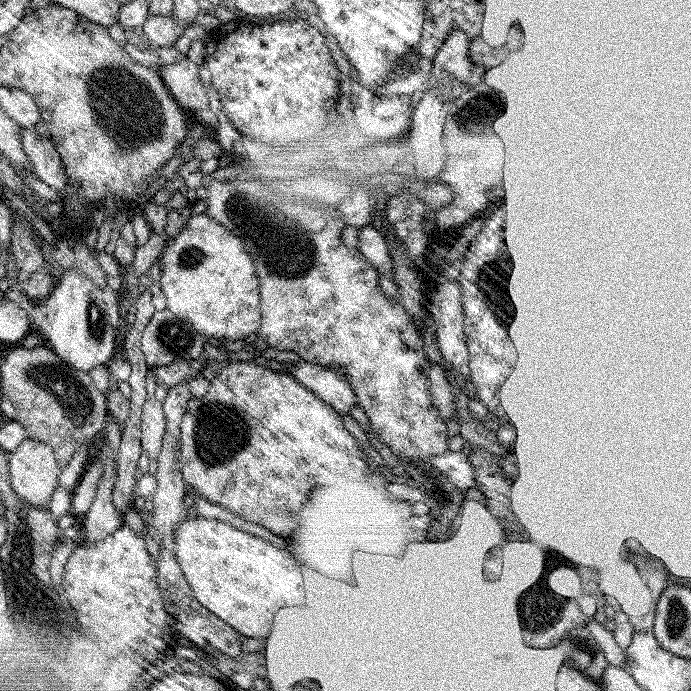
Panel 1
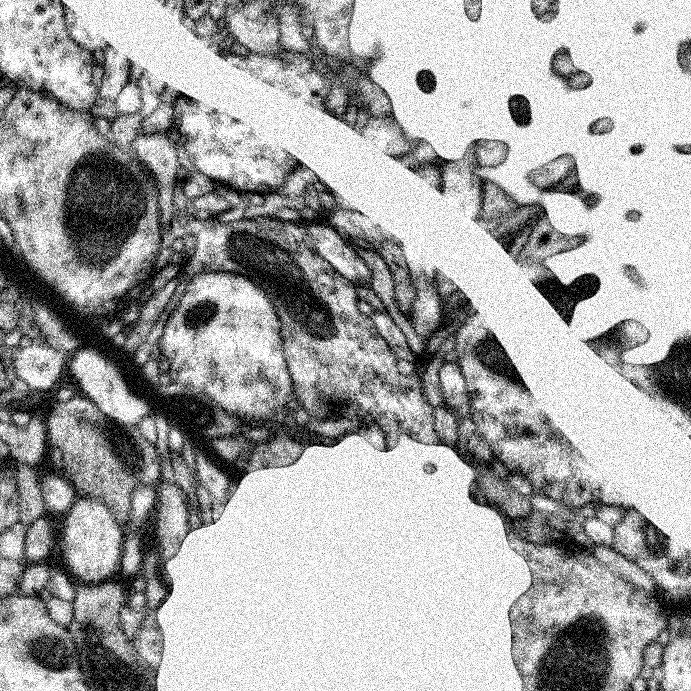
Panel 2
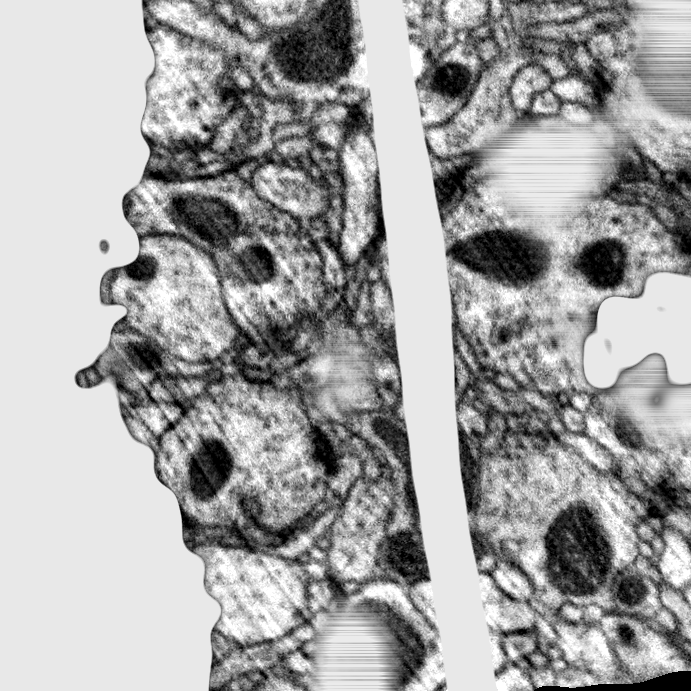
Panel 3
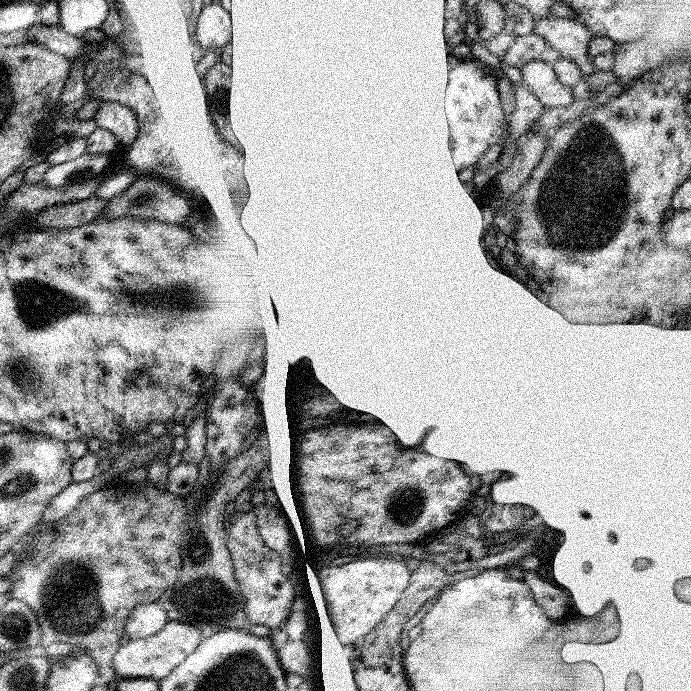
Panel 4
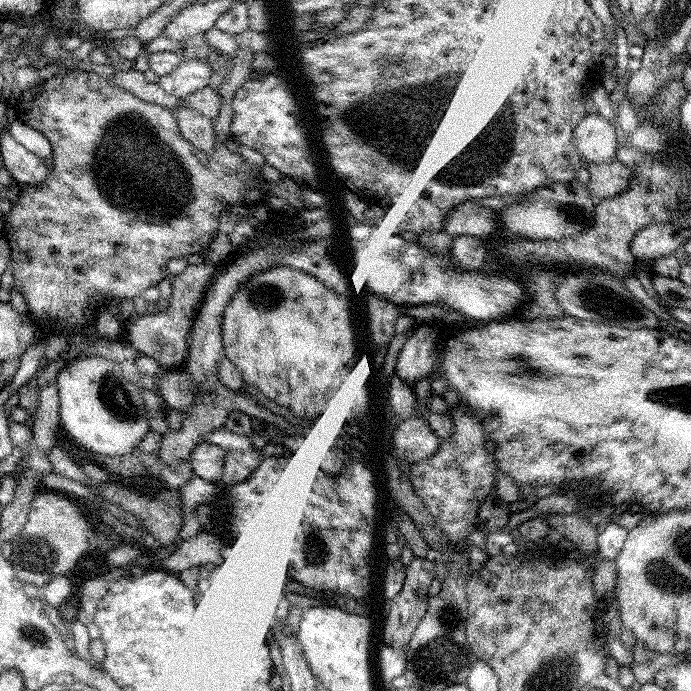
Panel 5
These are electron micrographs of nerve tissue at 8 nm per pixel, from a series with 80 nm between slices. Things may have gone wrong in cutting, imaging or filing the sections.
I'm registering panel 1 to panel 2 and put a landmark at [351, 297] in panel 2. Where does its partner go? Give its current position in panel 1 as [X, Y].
[344, 228]

